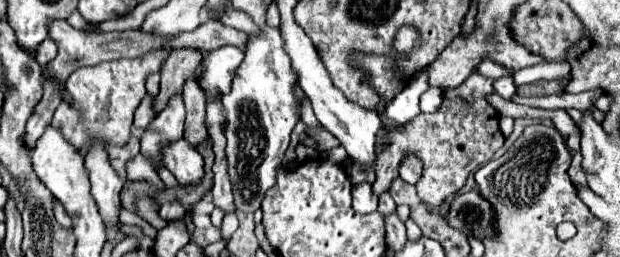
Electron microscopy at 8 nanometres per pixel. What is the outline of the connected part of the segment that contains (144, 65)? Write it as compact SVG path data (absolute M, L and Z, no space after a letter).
M159 48L149 50L145 56L133 60L77 68L65 82L71 102L63 100L57 106L51 126L57 128L63 138L83 156L89 154L95 140L99 140L103 146L125 146L131 138L133 114L147 94L145 80L155 72L159 72Z

